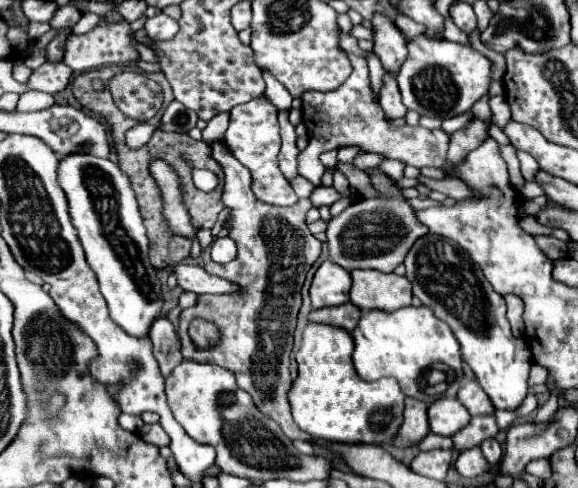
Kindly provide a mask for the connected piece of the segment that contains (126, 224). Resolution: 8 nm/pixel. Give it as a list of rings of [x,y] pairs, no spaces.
[[[85,153],[65,155],[57,167],[57,181],[67,195],[71,223],[79,235],[87,263],[91,265],[91,269],[95,271],[99,279],[101,293],[109,305],[109,313],[113,321],[121,325],[127,333],[135,337],[145,337],[151,323],[161,315],[163,297],[161,297],[161,283],[147,257],[149,239],[147,239],[147,231],[145,231],[139,207],[137,207],[137,199],[133,195],[131,181],[127,179],[127,175],[123,175],[123,171],[113,161],[101,159],[95,155],[85,155]]]

